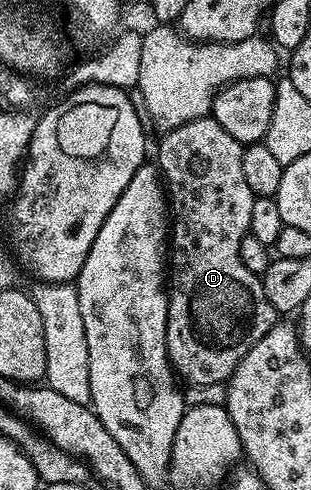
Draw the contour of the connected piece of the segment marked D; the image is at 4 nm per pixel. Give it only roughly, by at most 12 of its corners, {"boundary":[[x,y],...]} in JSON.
{"boundary":[[213,117],[165,132],[166,355],[226,383],[276,322],[255,196]]}

